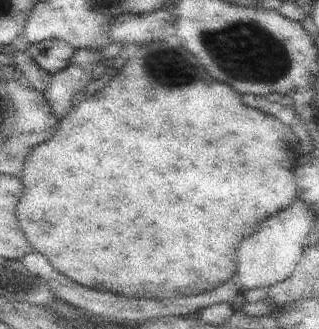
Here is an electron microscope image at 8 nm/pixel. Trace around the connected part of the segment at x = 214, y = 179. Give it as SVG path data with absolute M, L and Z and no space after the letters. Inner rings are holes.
M179 39L173 40L174 42L180 42L180 44L178 44L178 46L170 46L168 42L152 41L151 43L141 45L142 48L138 50L138 54L132 56L132 58L124 64L124 68L116 71L118 72L116 76L112 74L111 78L114 78L114 80L112 80L104 90L89 95L82 104L75 102L72 110L59 122L59 129L54 133L54 136L51 136L50 140L34 148L30 156L25 160L25 167L23 175L21 176L22 184L24 184L24 196L19 200L19 205L17 206L17 217L22 232L32 249L46 256L46 258L50 260L50 264L52 264L60 274L67 276L70 280L74 280L76 284L81 284L82 286L90 287L97 291L108 291L117 295L124 295L128 298L143 297L146 299L162 300L168 300L174 297L191 297L192 295L199 295L200 293L212 290L236 276L238 270L237 250L242 240L258 232L263 220L266 220L270 215L277 213L279 210L290 206L299 198L299 186L294 171L296 166L300 163L302 154L300 152L301 146L293 130L288 125L285 125L279 118L276 118L276 116L262 112L260 109L246 106L246 104L242 102L242 96L238 96L238 92L234 92L234 88L230 88L228 84L222 84L222 82L218 82L218 80L212 78L202 64L194 58L194 54L188 52L188 50L182 46L182 41Z

